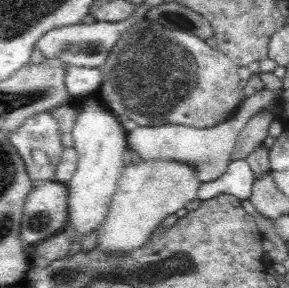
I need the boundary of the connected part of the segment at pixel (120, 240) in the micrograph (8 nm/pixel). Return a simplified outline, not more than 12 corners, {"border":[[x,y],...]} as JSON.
{"border":[[193,165],[122,166],[99,228],[103,253],[128,255],[197,198]]}

